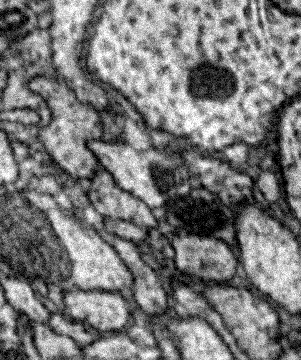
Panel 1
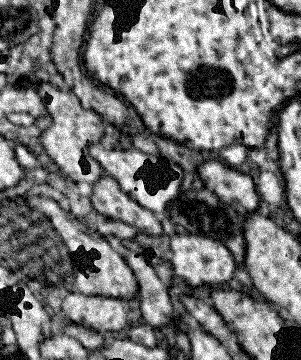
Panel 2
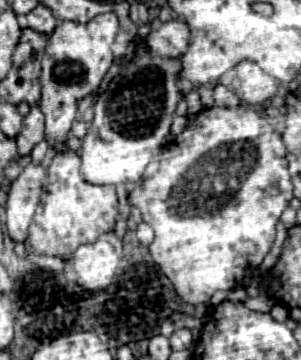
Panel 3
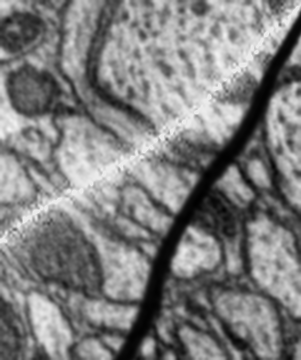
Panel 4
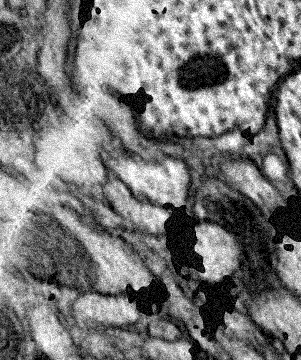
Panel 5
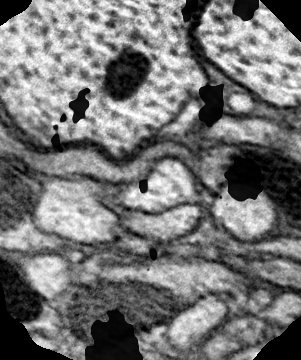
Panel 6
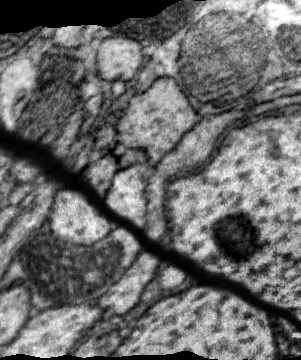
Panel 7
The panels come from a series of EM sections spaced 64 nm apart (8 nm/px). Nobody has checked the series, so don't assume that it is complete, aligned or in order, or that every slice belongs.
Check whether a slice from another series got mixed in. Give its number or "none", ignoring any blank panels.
3

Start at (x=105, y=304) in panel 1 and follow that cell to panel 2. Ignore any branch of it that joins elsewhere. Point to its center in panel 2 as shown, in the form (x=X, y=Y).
(x=103, y=314)

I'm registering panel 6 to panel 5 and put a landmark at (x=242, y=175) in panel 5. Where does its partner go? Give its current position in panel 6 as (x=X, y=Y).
(x=221, y=128)

